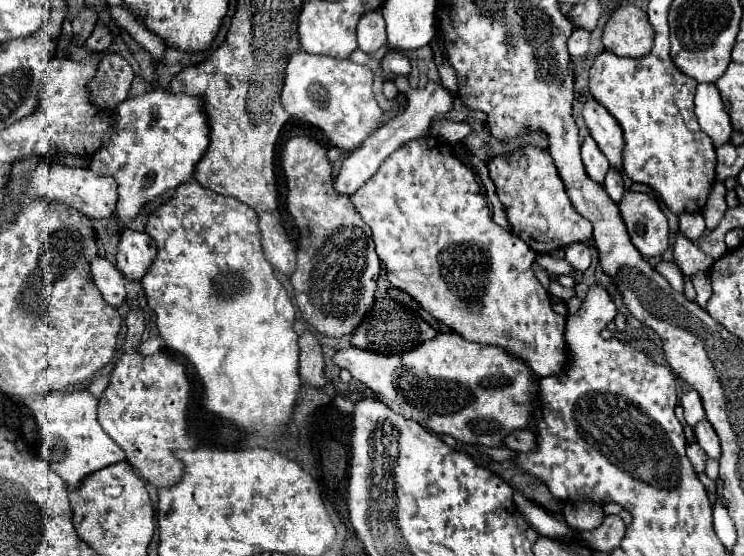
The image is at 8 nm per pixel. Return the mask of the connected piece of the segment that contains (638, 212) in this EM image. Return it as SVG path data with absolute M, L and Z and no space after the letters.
M626 191L618 203L622 221L634 247L644 257L662 255L670 245L668 219L652 193Z

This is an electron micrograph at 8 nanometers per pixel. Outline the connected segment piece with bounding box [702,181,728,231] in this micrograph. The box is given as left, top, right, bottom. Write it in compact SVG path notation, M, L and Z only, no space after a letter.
M716 181L714 187L712 187L712 191L710 191L710 195L708 195L706 207L702 211L702 217L706 221L706 229L708 231L712 231L720 223L724 211L728 209L726 201L724 201L724 193L726 193L726 187L720 181Z

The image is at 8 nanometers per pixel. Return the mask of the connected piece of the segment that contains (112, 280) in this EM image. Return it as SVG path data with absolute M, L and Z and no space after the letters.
M96 257L90 261L92 263L92 277L94 283L98 285L100 293L104 295L104 301L112 307L122 307L126 299L126 289L124 289L124 277L122 273L104 257Z

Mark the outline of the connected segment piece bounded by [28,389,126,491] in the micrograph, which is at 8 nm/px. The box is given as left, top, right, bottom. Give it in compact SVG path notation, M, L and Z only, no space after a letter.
M86 389L72 393L38 395L28 403L28 407L40 423L40 437L48 451L44 453L44 461L64 479L68 491L78 489L82 479L94 471L126 459L124 451L118 449L118 445L100 427L96 417L98 399L94 399Z

